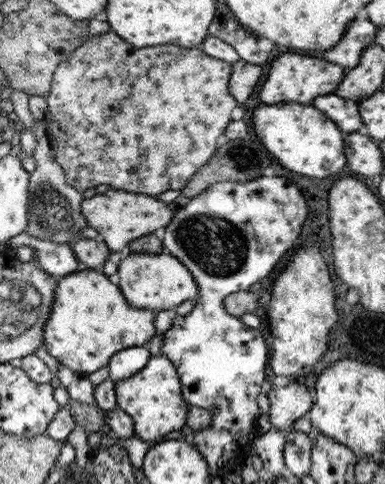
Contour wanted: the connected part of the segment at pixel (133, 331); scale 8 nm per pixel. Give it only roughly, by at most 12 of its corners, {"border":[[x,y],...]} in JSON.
{"border":[[100,270],[57,279],[43,345],[87,375],[155,336]]}

